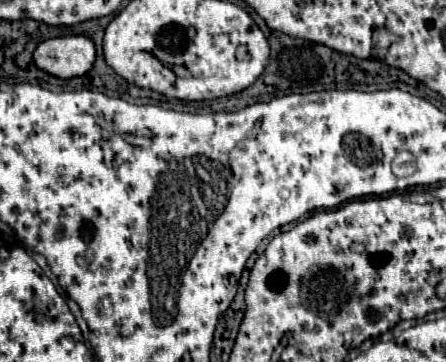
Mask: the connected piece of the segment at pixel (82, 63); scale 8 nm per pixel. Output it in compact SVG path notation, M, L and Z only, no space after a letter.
M85 35L53 37L39 43L33 59L39 69L61 79L71 79L85 75L93 67L95 45Z

